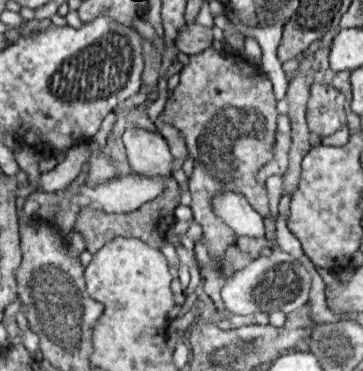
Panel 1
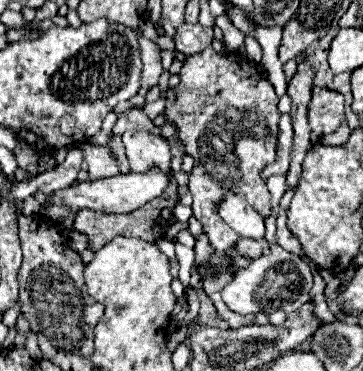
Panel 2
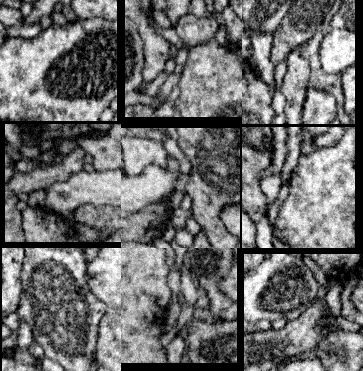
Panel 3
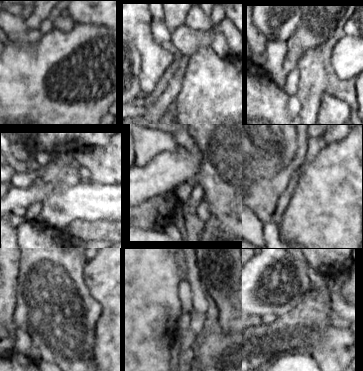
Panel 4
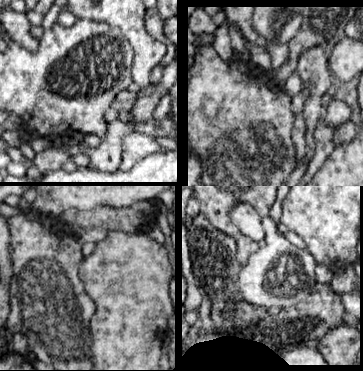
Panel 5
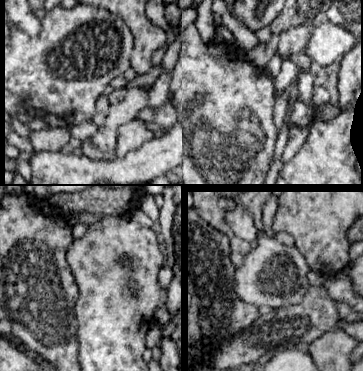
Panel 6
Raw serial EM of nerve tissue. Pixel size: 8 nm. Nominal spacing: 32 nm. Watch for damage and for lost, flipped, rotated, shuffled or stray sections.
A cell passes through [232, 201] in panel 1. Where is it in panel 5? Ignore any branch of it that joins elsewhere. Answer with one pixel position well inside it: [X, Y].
[245, 217]

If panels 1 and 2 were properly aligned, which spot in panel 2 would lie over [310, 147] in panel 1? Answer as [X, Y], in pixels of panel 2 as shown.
[310, 147]

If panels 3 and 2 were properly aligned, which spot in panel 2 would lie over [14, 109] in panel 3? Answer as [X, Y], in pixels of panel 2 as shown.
[18, 113]

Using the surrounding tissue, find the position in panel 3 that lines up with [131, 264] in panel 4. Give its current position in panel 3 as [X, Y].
[121, 254]

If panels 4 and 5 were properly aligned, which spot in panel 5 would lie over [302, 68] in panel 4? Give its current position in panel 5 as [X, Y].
[303, 69]

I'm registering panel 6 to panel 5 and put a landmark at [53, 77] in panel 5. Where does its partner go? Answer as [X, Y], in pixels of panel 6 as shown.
[51, 60]

